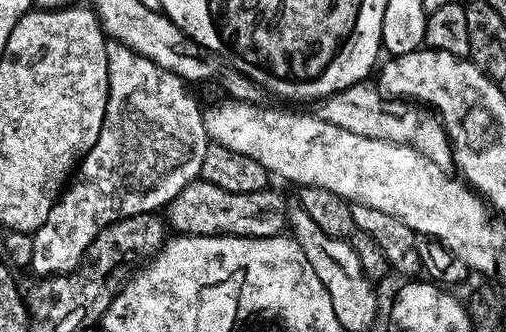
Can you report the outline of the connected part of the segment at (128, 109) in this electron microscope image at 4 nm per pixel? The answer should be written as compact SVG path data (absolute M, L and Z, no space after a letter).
M114 40L108 41L107 44L107 75L109 75L109 92L107 93L105 120L101 124L101 136L97 136L97 144L93 144L91 151L89 151L88 154L84 154L81 161L78 163L77 178L79 174L79 183L77 183L72 190L70 187L70 189L62 195L61 201L49 212L49 220L45 220L45 224L43 224L39 230L34 231L33 260L31 261L30 269L32 271L36 270L36 275L50 276L52 274L62 274L68 270L74 270L76 266L82 263L83 253L87 251L89 244L106 226L114 222L120 222L121 219L128 218L129 216L162 211L167 203L172 202L190 182L194 182L199 178L201 160L205 160L205 152L209 145L207 130L203 126L203 116L200 107L191 106L188 110L178 110L178 108L163 95L163 86L159 83L161 71L158 66L153 64L153 60L141 56L125 44Z

